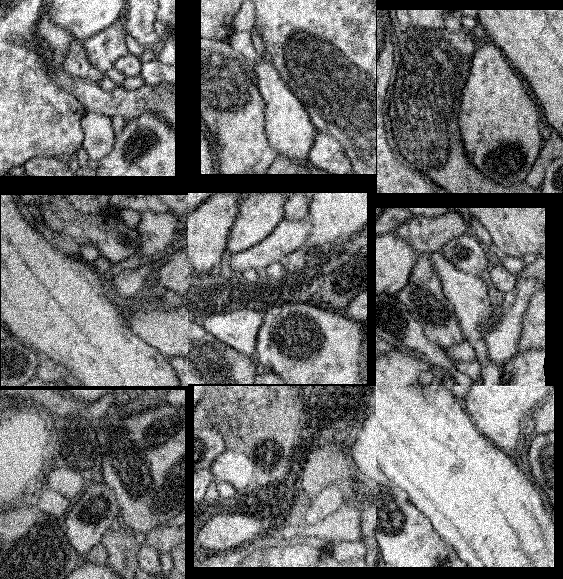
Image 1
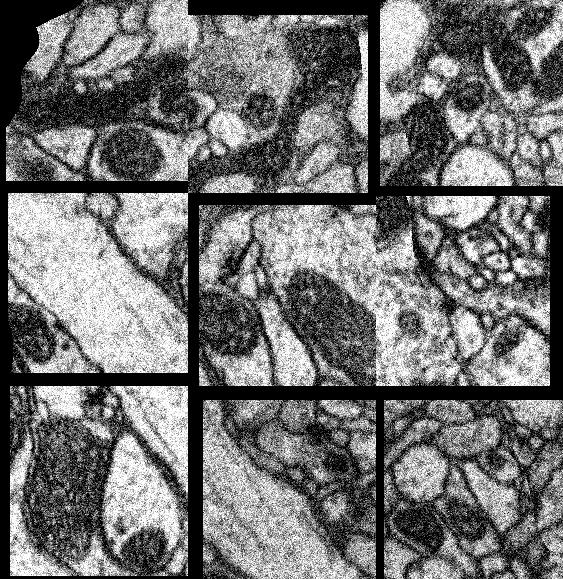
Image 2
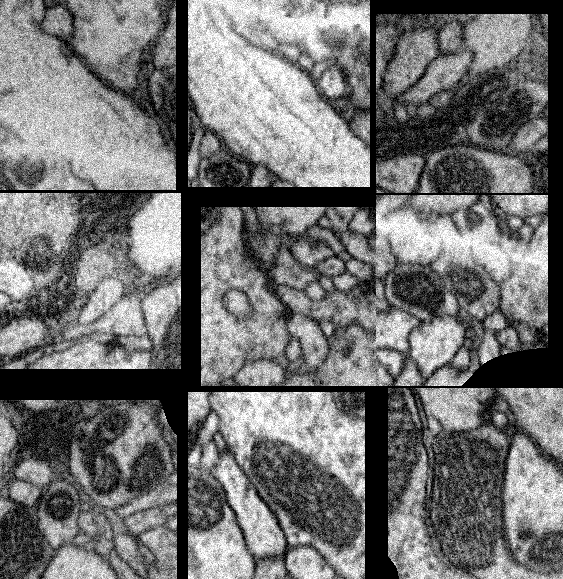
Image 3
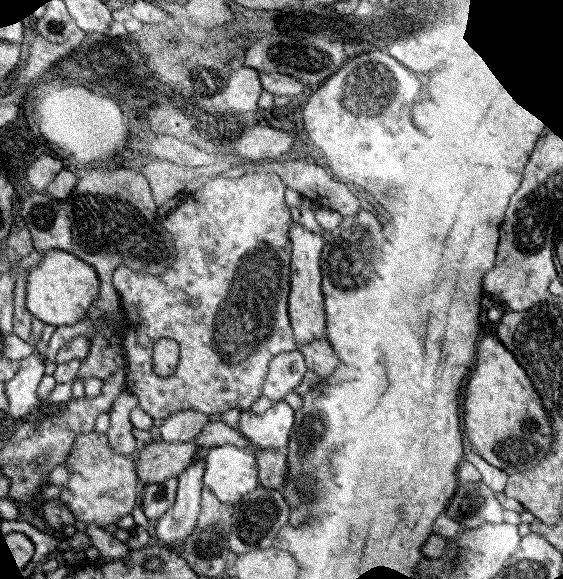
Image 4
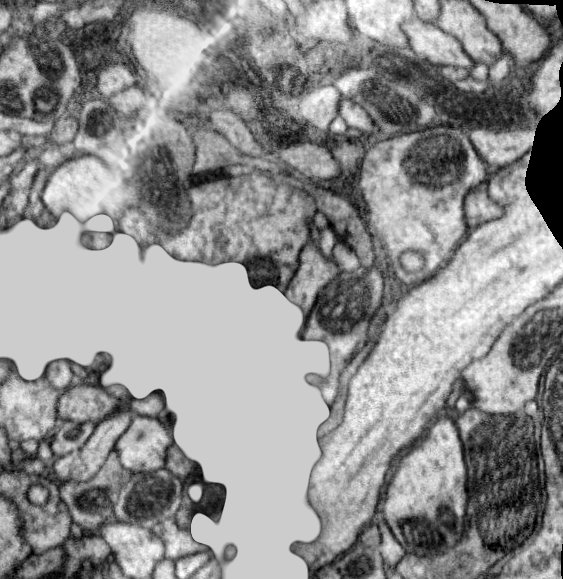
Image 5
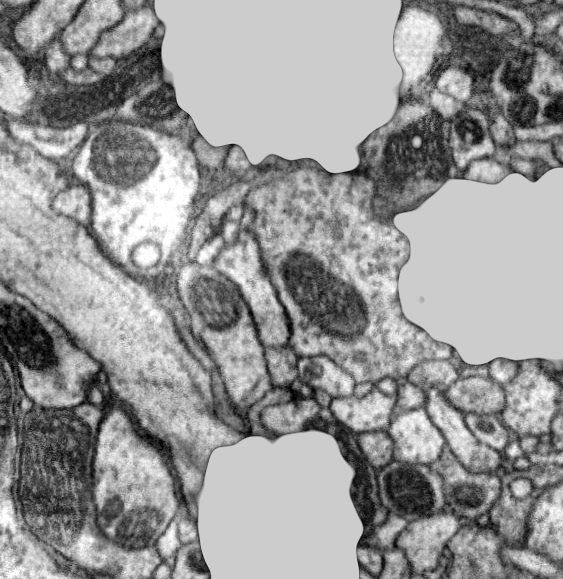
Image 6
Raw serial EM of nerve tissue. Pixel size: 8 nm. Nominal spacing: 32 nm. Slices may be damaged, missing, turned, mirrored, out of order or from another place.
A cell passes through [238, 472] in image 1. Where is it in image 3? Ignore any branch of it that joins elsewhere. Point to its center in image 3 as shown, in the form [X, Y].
[10, 275]

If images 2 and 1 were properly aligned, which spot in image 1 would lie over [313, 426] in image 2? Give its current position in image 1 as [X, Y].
[104, 204]

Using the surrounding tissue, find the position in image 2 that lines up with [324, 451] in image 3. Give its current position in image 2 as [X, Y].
[363, 289]

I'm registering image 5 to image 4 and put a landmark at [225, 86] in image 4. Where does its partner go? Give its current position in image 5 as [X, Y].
[308, 94]

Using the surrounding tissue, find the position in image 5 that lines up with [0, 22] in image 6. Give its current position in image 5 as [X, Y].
[557, 28]

